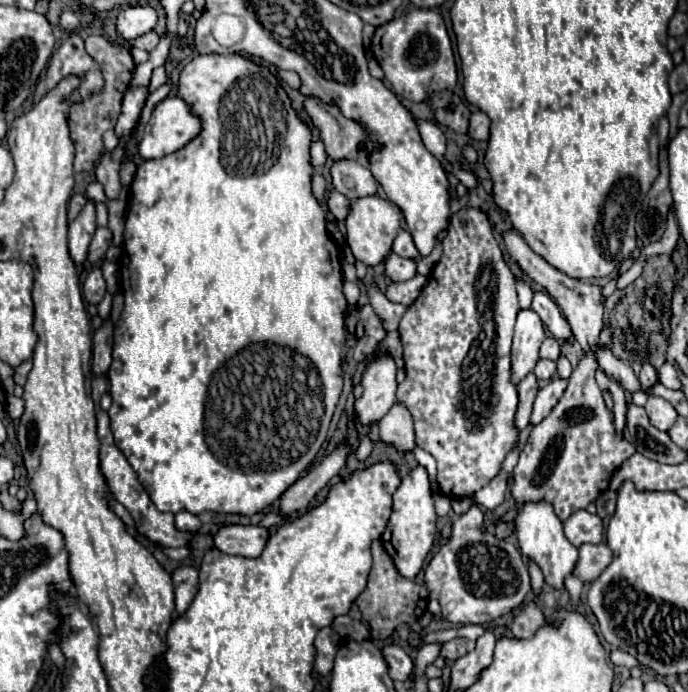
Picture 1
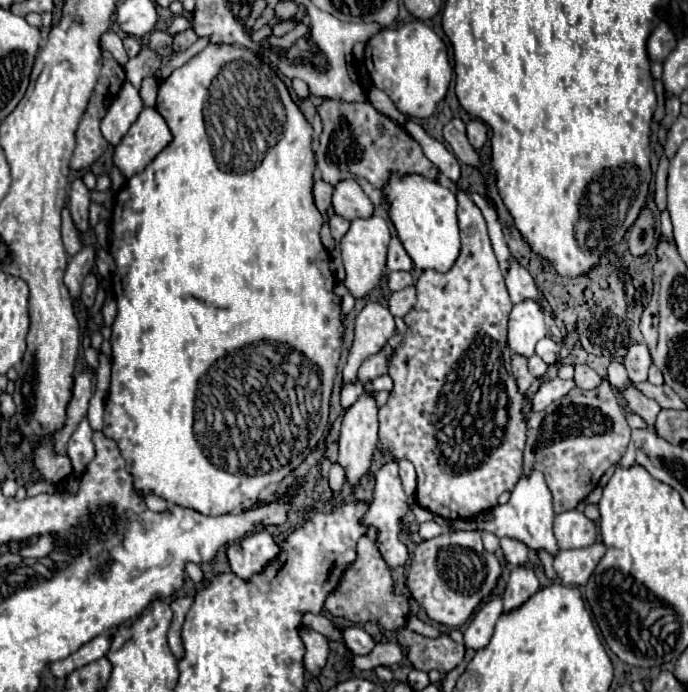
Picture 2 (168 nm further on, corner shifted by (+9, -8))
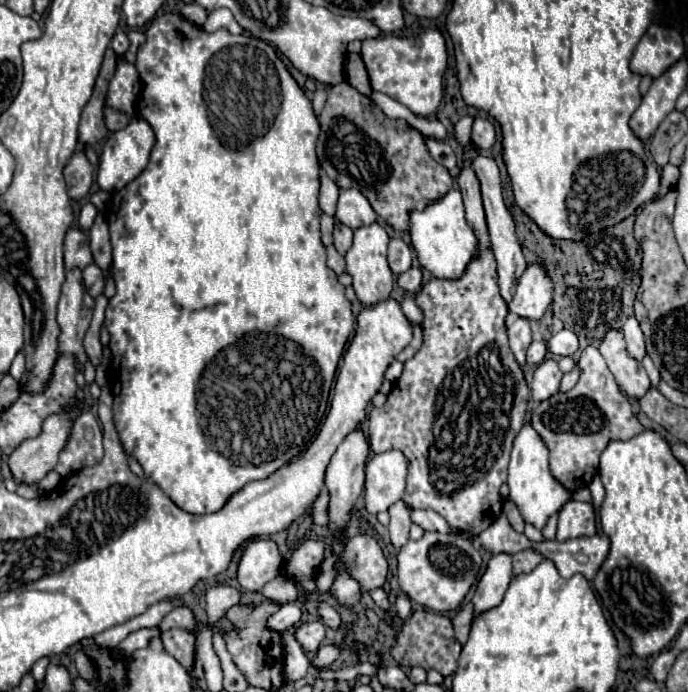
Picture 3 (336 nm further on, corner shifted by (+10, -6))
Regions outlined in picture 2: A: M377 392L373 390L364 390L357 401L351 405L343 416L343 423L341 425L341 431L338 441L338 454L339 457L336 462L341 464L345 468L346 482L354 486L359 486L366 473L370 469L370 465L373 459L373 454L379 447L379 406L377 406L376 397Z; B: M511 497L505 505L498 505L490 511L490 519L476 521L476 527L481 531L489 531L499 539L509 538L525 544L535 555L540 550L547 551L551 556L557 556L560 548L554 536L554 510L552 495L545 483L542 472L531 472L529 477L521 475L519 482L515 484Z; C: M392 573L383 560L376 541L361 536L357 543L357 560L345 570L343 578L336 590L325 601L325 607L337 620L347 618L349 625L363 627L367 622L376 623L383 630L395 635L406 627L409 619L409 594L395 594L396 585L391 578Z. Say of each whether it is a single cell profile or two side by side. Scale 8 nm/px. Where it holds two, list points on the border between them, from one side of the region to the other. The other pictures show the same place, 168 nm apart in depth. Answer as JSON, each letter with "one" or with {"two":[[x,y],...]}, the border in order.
{"A":"one","B":"one","C":"one"}

